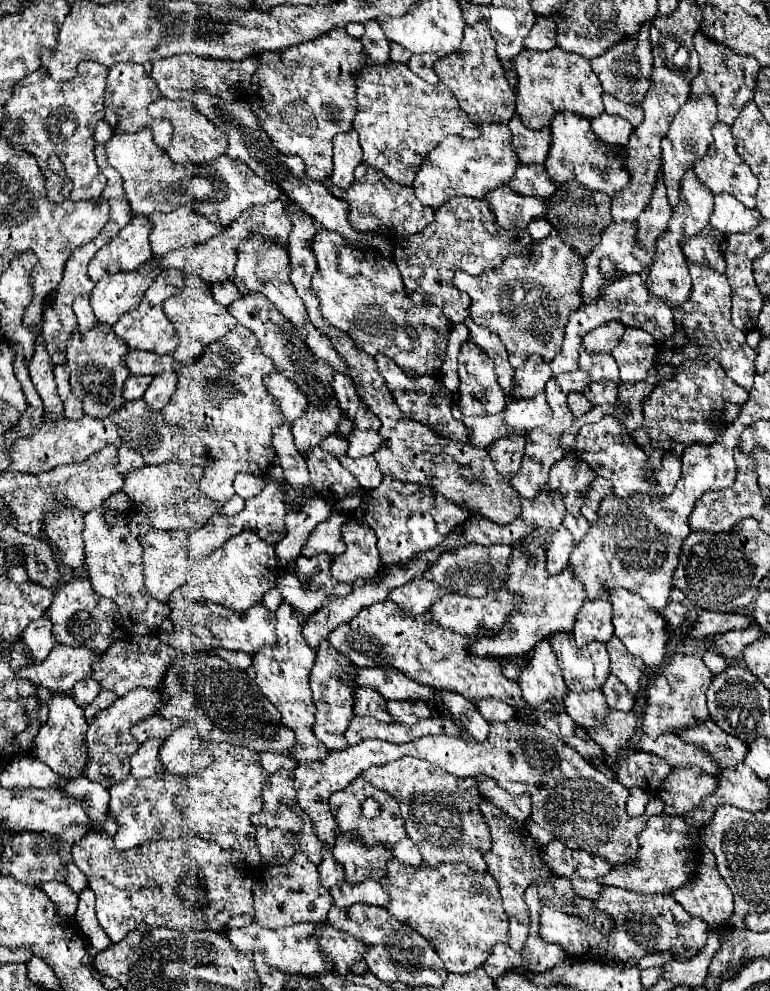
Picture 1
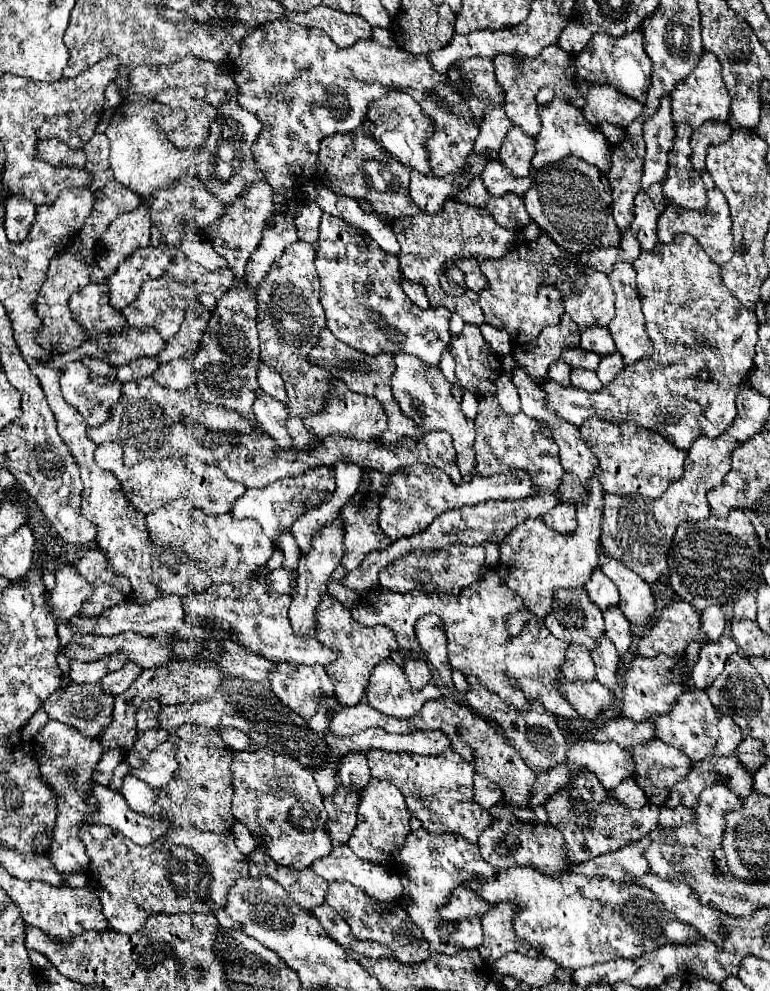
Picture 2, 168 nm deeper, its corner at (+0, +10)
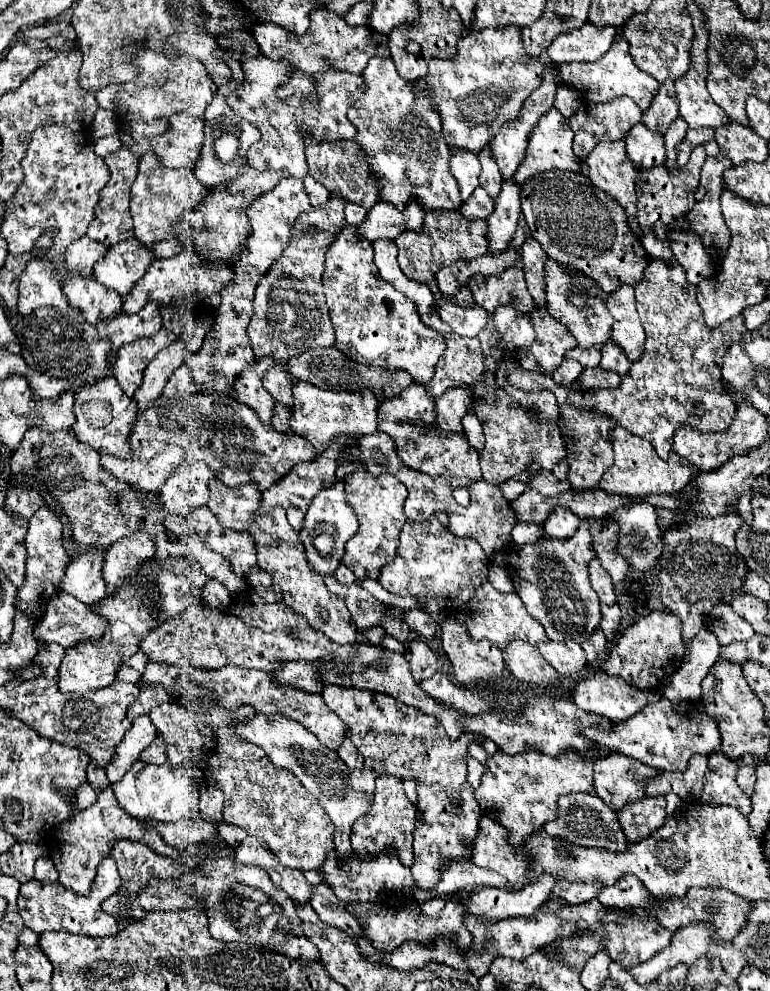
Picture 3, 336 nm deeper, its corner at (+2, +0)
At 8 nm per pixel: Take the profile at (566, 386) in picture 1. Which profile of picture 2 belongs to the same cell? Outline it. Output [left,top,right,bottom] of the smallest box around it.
[562,349,600,371]

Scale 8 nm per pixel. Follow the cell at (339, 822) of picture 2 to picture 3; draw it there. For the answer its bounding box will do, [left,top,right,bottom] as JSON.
[350,769,378,793]

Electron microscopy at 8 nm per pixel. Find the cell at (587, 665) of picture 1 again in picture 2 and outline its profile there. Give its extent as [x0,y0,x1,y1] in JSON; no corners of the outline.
[544,587,604,651]

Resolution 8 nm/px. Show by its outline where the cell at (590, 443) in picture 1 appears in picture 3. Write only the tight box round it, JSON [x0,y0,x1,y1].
[600,427,698,499]

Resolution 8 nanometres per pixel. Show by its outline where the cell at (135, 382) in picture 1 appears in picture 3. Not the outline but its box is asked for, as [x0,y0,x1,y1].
[114,329,178,397]

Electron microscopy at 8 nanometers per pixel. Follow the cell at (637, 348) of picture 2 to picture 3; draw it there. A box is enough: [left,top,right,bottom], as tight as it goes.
[606,285,644,361]

